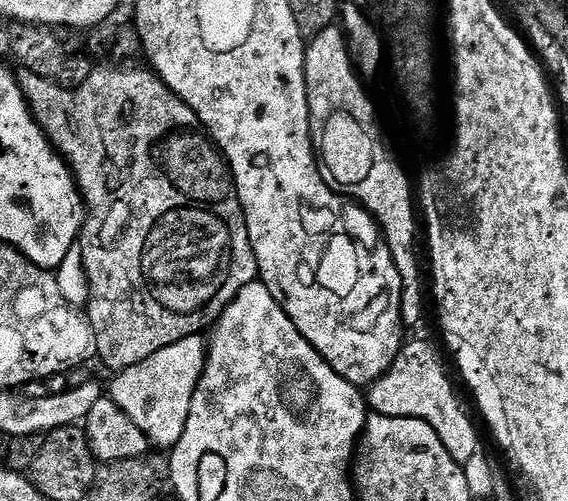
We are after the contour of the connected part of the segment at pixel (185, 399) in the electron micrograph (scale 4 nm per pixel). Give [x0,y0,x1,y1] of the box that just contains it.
[109,336,207,451]

